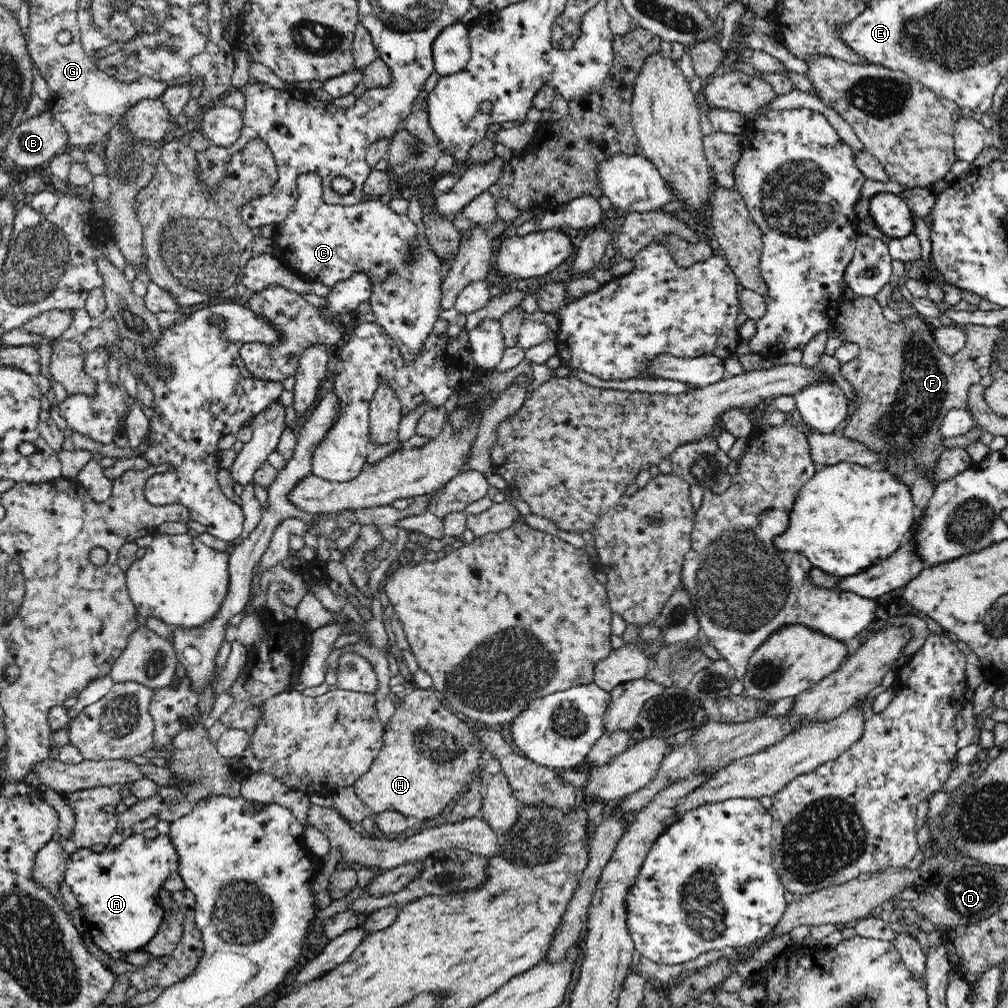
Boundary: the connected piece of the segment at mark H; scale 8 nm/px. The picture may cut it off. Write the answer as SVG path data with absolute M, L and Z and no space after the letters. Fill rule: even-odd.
M414 688L410 694L403 695L402 699L401 705L393 700L396 710L383 732L382 749L376 755L370 770L353 787L360 800L375 814L384 810L397 810L404 816L432 819L450 805L454 796L469 782L488 755L478 745L468 724L460 721L453 711L441 703L437 691Z

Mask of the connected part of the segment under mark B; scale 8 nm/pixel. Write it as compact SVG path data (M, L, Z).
M49 107L44 112L25 118L10 136L4 149L10 159L20 167L44 170L58 150L67 144L67 132L56 120Z

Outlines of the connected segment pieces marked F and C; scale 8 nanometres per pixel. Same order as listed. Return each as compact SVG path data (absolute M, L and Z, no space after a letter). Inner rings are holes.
M857 296L852 300L845 300L840 305L836 321L841 326L839 338L859 346L859 355L841 366L842 376L853 386L859 398L858 408L850 415L842 436L860 442L872 453L884 455L882 464L876 466L876 469L886 469L892 477L908 486L912 504L924 509L940 482L935 478L937 462L941 454L948 450L945 446L946 438L940 430L942 421L946 413L955 409L966 409L970 386L988 374L1000 328L963 326L966 335L965 347L955 355L948 355L940 351L931 325L917 317L902 322L886 320L874 297Z
M307 173L300 176L297 188L299 198L296 205L288 216L276 225L274 254L294 272L312 282L320 282L326 286L333 286L337 282L347 280L361 271L370 275L373 293L368 301L377 318L377 323L394 339L404 361L406 363L415 361L428 336L432 334L434 322L440 318L440 296L442 296L440 282L447 271L443 267L443 262L432 253L428 239L418 232L418 226L408 219L408 215L397 214L377 198L365 199L361 203L349 206L330 205L324 202L323 182L318 174ZM416 244L419 246L418 260L413 262L415 259L410 257L410 250Z

